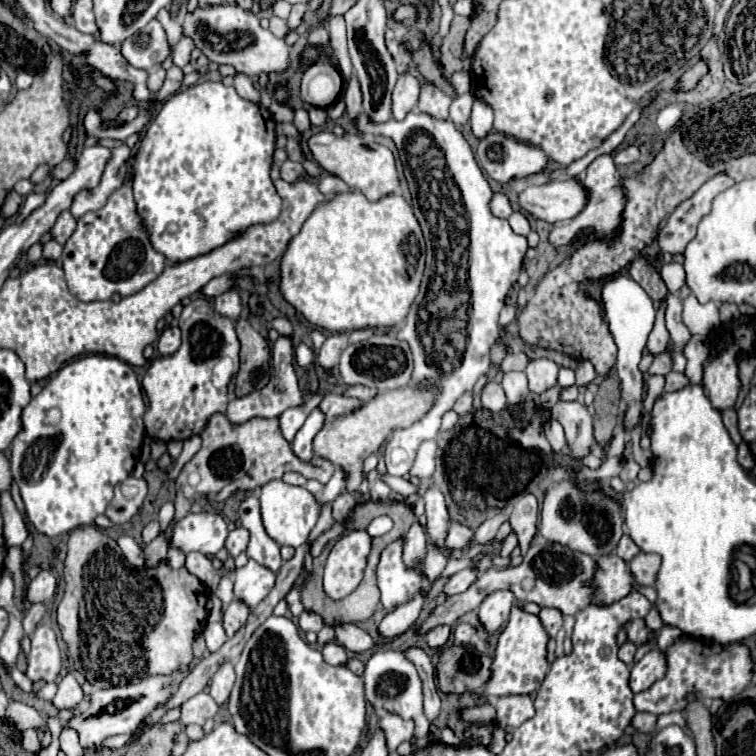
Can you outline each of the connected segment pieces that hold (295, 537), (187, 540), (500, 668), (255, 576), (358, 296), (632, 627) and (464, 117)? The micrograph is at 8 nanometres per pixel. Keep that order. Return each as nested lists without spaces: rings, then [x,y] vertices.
[[[271,480],[259,490],[259,502],[261,502],[261,516],[263,516],[263,526],[267,534],[279,544],[279,546],[301,546],[311,530],[315,528],[321,512],[321,504],[317,498],[301,486],[289,486],[283,480]]]
[[[189,514],[175,524],[171,546],[181,548],[185,554],[191,550],[203,554],[217,554],[225,546],[227,534],[227,522],[219,514]]]
[[[513,608],[509,624],[505,626],[505,630],[497,640],[495,658],[491,664],[491,676],[483,686],[481,696],[489,698],[489,696],[507,696],[507,694],[533,694],[535,690],[539,690],[539,684],[543,682],[543,676],[547,674],[547,668],[549,668],[549,662],[545,660],[547,642],[549,642],[549,636],[539,616]]]
[[[249,560],[243,568],[235,570],[233,594],[249,608],[255,608],[267,596],[273,584],[275,584],[275,574],[267,572],[267,568],[263,568],[255,560]]]
[[[353,190],[347,194],[335,194],[331,200],[319,204],[315,208],[315,212],[305,220],[301,232],[289,242],[289,246],[283,254],[283,260],[281,260],[281,292],[283,292],[285,300],[297,312],[301,312],[311,324],[315,324],[323,330],[329,330],[329,332],[351,332],[351,330],[361,330],[361,328],[393,328],[405,320],[413,300],[417,298],[419,284],[423,278],[423,268],[425,268],[425,240],[421,234],[421,226],[413,214],[413,208],[405,202],[405,198],[399,194],[391,194],[377,202],[369,202],[361,192]]]
[[[635,618],[635,620],[625,622],[623,624],[623,630],[627,632],[627,640],[633,642],[635,646],[643,646],[643,644],[655,640],[655,632],[645,626],[645,620],[643,618]]]
[[[463,94],[463,96],[457,96],[449,108],[449,118],[461,126],[461,124],[467,124],[469,122],[469,114],[471,114],[471,106],[473,106],[473,100],[475,96],[473,94]]]

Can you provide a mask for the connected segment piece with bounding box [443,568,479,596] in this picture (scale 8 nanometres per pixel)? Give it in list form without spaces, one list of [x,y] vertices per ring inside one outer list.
[[[465,568],[461,572],[457,572],[455,576],[451,576],[445,586],[443,586],[443,594],[445,596],[453,596],[453,594],[459,594],[459,592],[465,592],[473,582],[475,582],[475,576],[479,576],[473,568]]]

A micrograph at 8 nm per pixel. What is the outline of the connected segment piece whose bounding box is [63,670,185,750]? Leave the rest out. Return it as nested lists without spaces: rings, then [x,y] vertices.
[[[177,670],[171,676],[149,676],[137,684],[97,690],[89,698],[89,704],[85,708],[81,708],[79,712],[75,712],[71,718],[67,718],[63,722],[63,726],[71,728],[79,734],[79,742],[85,750],[101,748],[101,742],[107,736],[131,734],[151,710],[155,710],[159,704],[163,704],[171,696],[171,692],[175,692],[175,688],[179,688],[183,676],[185,676],[185,672]]]

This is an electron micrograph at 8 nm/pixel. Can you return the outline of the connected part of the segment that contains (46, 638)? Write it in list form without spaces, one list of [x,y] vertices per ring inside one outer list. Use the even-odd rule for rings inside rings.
[[[39,624],[31,636],[31,654],[25,674],[33,684],[43,684],[53,682],[59,670],[61,670],[61,652],[57,632],[47,624]]]

